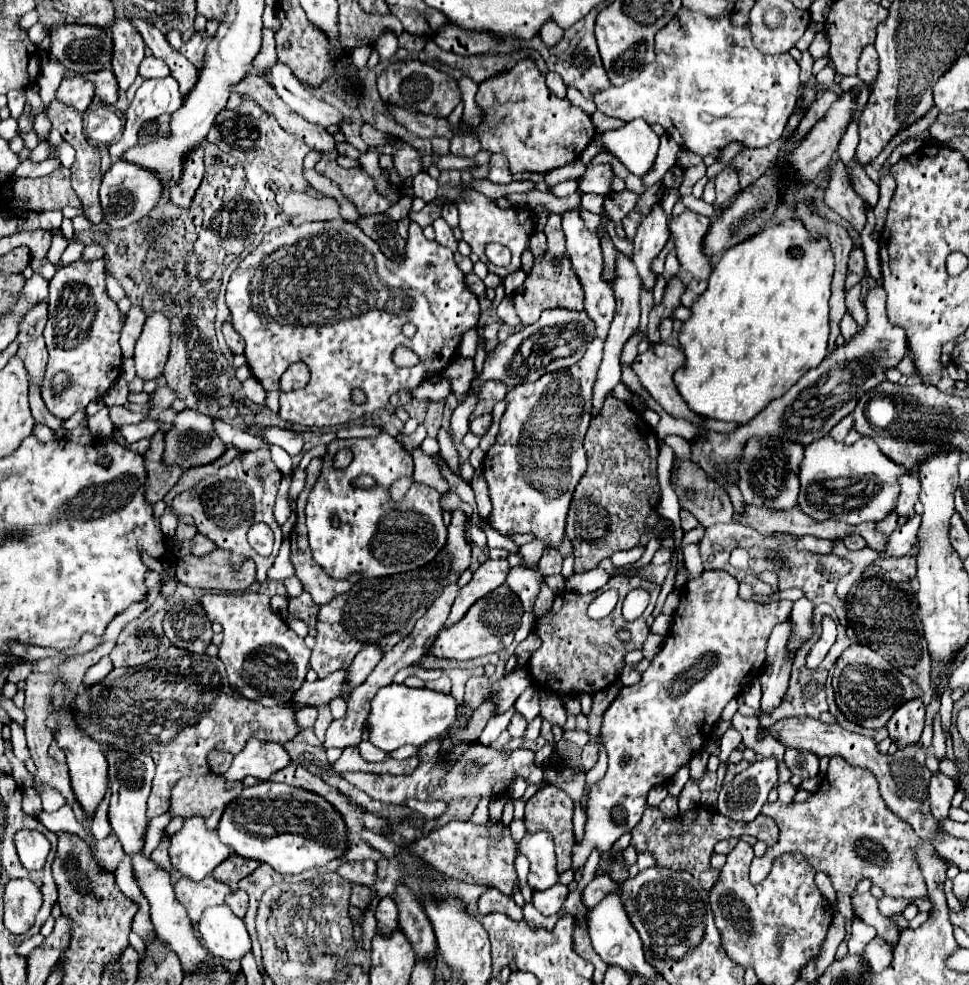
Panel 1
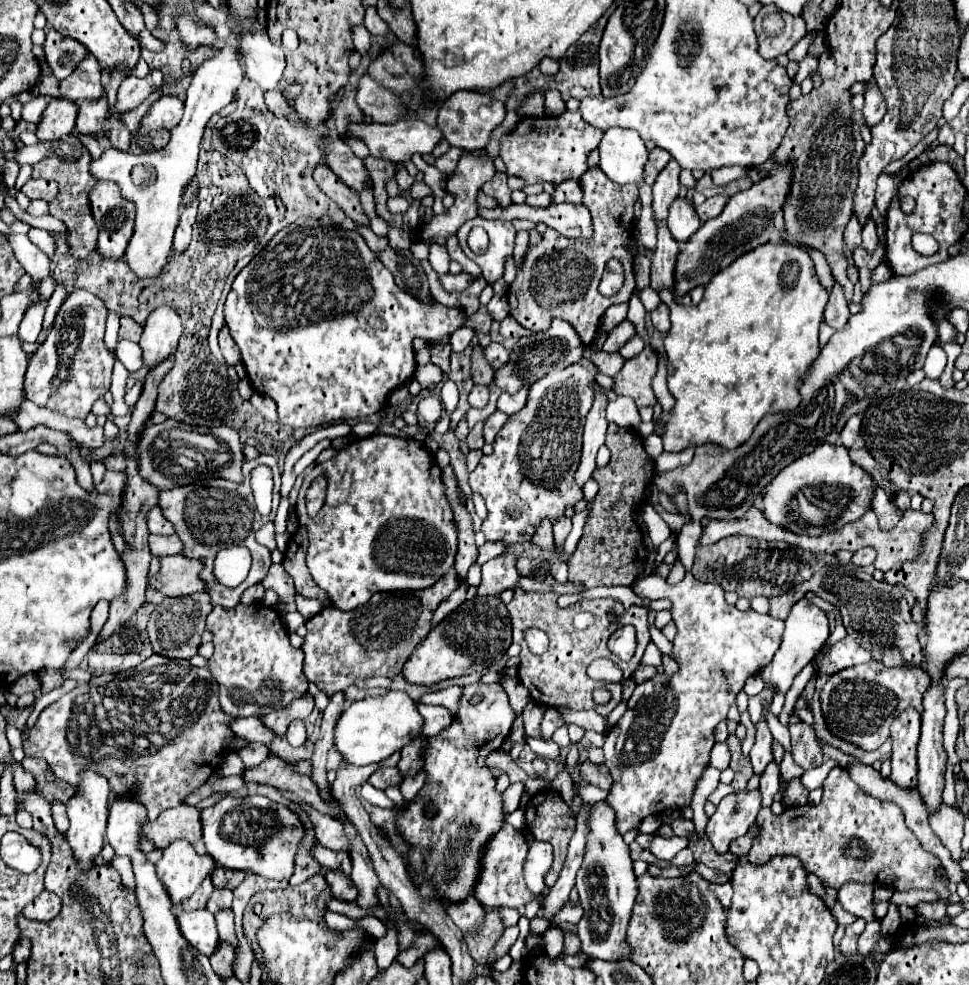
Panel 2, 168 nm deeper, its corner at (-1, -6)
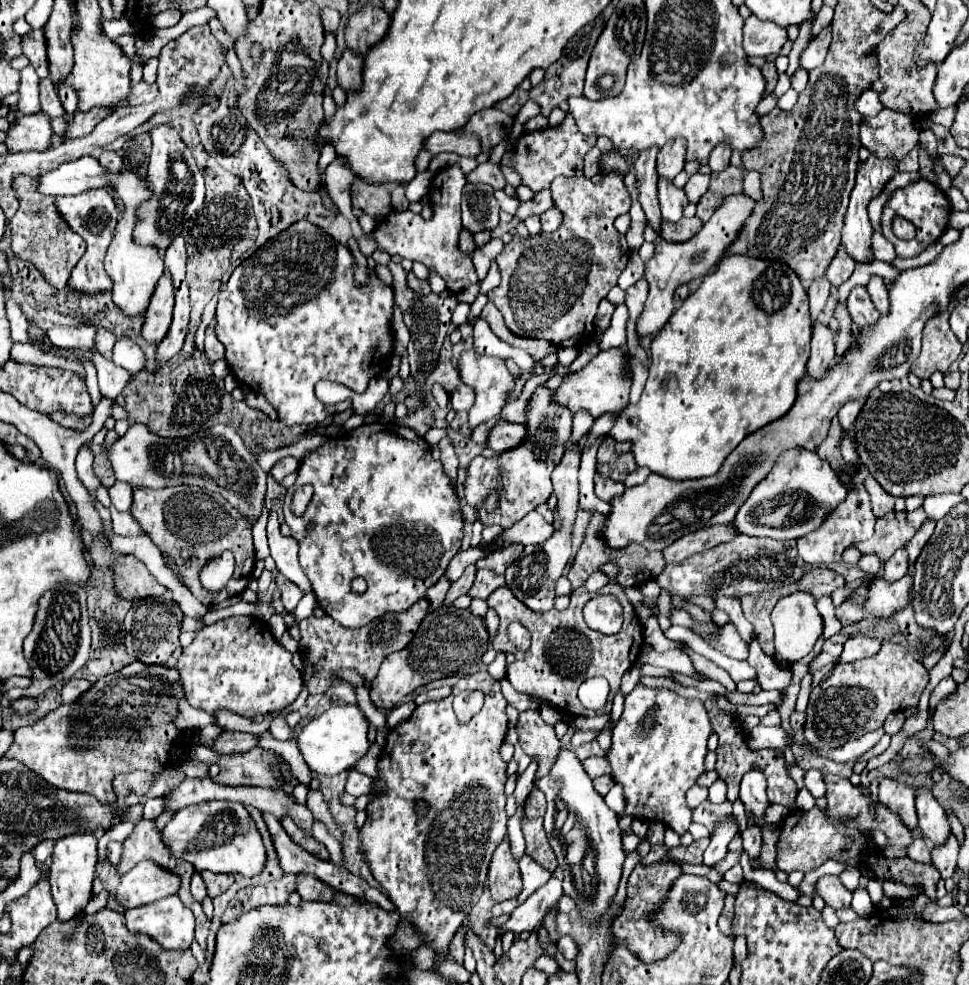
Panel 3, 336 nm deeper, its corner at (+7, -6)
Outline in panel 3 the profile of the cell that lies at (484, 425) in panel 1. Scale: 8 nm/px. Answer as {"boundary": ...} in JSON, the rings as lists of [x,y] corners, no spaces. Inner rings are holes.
{"boundary":[[[498,419],[496,425],[490,429],[488,433],[488,441],[486,445],[494,451],[494,453],[500,453],[500,451],[506,451],[506,449],[512,449],[516,447],[518,443],[522,443],[526,435],[526,427],[520,425],[520,423],[512,423],[512,421],[506,421],[506,419]]]}

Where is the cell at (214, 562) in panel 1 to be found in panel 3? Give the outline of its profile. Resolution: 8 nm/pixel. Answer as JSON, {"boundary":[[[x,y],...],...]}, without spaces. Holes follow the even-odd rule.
{"boundary":[[[118,555],[112,565],[112,571],[118,593],[124,599],[134,601],[144,597],[158,597],[168,591],[150,575],[146,565],[134,555]]]}

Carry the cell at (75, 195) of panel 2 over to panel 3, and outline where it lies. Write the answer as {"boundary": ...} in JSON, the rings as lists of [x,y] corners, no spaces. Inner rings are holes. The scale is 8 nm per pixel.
{"boundary":[[[18,175],[18,179],[14,179],[14,191],[20,199],[20,209],[10,219],[12,249],[20,259],[34,263],[38,267],[38,271],[42,271],[42,275],[54,287],[62,289],[62,287],[66,287],[66,283],[70,279],[70,271],[84,255],[86,241],[82,237],[78,237],[78,233],[70,231],[70,225],[66,223],[66,219],[62,219],[62,215],[58,215],[58,209],[54,207],[56,197],[38,195],[38,187],[34,187],[34,183],[36,183],[36,179],[30,179],[24,175]]]}

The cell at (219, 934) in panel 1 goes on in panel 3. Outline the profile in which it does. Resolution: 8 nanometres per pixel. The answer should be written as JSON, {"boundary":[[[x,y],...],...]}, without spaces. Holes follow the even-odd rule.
{"boundary":[[[178,895],[160,899],[150,905],[124,911],[130,931],[154,937],[164,949],[190,949],[194,941],[194,915]]]}

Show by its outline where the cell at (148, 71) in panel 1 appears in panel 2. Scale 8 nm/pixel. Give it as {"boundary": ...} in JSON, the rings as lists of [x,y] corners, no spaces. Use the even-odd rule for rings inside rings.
{"boundary":[[[150,71],[148,77],[140,79],[136,75],[128,75],[118,89],[116,95],[116,105],[114,111],[116,115],[124,115],[130,109],[136,109],[152,91],[162,87],[162,73],[160,71]]]}

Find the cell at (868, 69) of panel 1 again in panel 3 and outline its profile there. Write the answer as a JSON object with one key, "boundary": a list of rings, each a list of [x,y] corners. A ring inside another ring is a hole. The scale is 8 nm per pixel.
{"boundary":[[[882,109],[878,115],[864,119],[860,127],[860,143],[880,159],[894,157],[902,161],[902,157],[918,145],[918,135],[920,131],[912,119],[890,109]]]}

